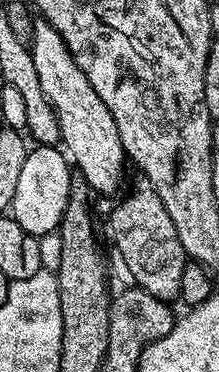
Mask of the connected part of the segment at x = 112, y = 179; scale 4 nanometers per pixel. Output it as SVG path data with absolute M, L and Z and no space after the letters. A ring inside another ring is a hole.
M40 17L34 18L33 25L31 50L35 73L39 73L39 86L57 114L64 150L96 194L98 191L101 195L116 196L122 190L126 178L127 156L119 141L119 129L111 117L111 109L103 105L103 97L95 93L91 81L87 81L87 73L79 69L60 33Z

